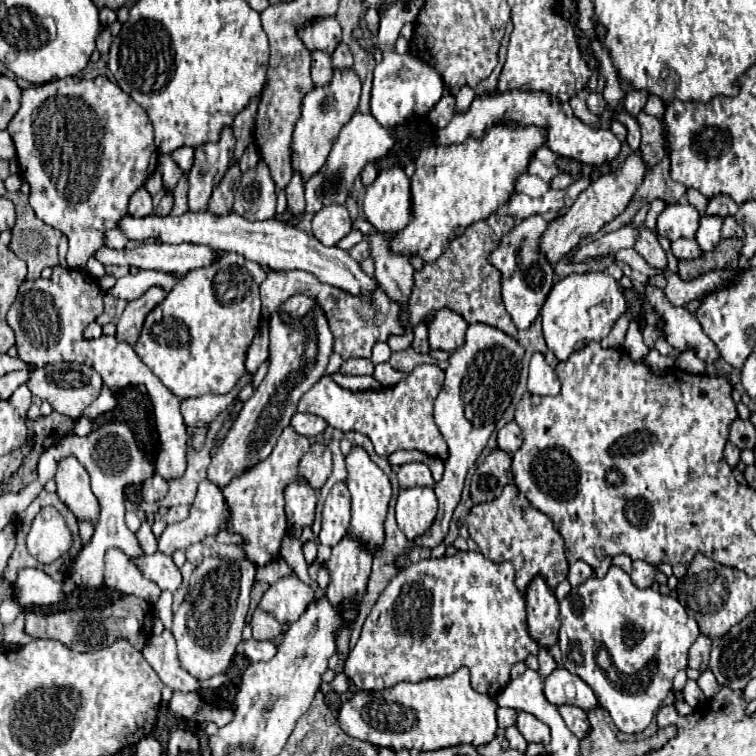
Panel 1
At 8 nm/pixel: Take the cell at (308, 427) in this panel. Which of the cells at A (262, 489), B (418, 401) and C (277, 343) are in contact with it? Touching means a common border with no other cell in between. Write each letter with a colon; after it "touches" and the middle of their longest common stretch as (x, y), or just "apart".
A: touches (297, 432)
B: touches (316, 415)
C: touches (291, 418)

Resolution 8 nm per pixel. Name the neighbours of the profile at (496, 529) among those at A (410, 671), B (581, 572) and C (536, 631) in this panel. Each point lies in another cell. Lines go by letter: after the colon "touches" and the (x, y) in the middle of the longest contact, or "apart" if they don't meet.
A: touches (503, 561)
B: touches (568, 571)
C: touches (543, 578)

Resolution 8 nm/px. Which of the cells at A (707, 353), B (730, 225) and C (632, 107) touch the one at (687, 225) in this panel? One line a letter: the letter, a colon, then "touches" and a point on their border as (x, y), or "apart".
A: apart
B: apart
C: apart

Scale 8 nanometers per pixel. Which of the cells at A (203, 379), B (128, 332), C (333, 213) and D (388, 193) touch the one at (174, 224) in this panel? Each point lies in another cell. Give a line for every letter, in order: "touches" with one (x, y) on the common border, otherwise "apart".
A: touches (243, 256)
B: apart
C: touches (321, 242)
D: apart

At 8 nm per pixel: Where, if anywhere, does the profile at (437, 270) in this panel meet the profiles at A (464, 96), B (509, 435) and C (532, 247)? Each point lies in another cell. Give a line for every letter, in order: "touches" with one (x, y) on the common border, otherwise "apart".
A: apart
B: apart
C: touches (500, 277)

